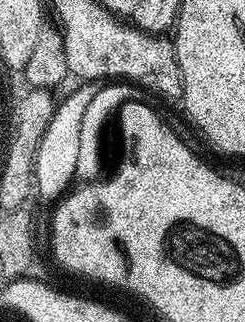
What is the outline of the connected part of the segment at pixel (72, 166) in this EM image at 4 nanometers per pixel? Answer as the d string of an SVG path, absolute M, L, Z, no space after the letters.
M91 79L81 82L64 101L57 104L55 113L51 117L50 125L43 134L42 141L36 150L33 180L36 184L37 196L50 203L59 200L72 185L76 177L76 162L80 142L80 125L82 117L94 95L100 92L105 82L100 79Z

